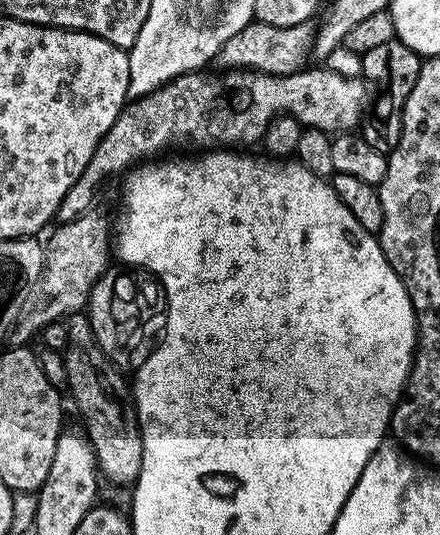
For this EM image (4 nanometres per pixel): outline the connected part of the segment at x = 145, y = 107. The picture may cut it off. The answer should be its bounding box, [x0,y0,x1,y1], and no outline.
[58,70,284,222]

